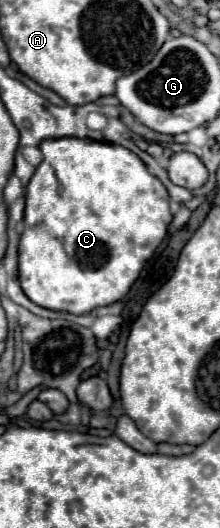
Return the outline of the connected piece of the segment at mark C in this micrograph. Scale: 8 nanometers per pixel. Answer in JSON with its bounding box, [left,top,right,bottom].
[18,137,172,315]

